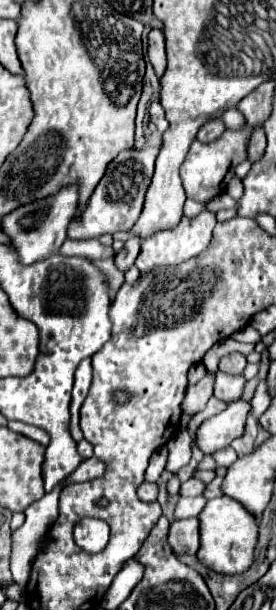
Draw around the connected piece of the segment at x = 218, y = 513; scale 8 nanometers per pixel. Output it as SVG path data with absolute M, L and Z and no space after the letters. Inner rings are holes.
M219 497L211 499L203 513L199 515L199 531L201 531L201 545L197 551L197 559L207 569L221 573L221 575L235 575L249 569L253 561L253 547L257 543L257 527L259 521L247 513L235 499Z

